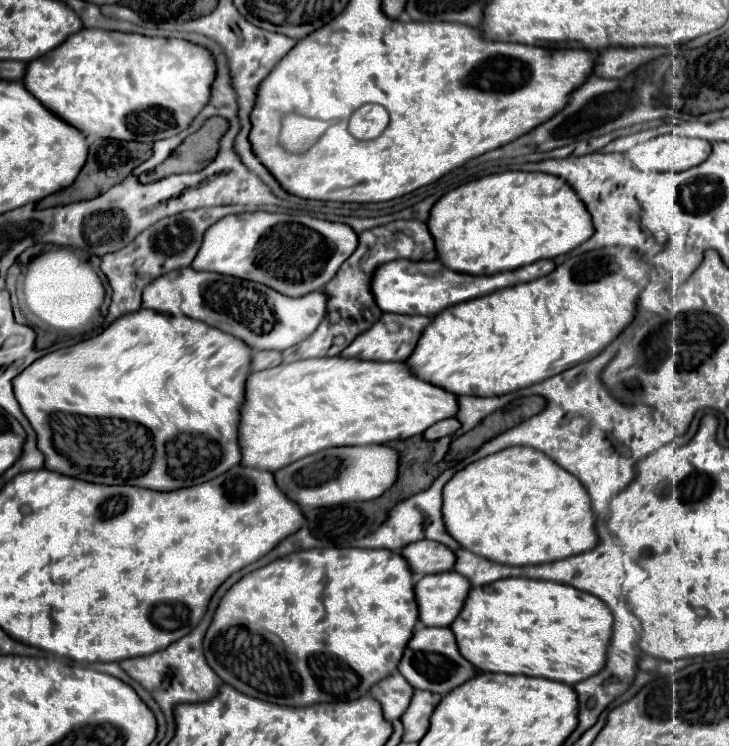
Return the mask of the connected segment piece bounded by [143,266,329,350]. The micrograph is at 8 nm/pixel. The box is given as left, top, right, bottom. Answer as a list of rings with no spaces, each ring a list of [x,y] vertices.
[[[191,266],[159,276],[143,292],[143,308],[151,308],[161,314],[183,312],[189,318],[197,318],[245,340],[253,350],[285,350],[309,338],[327,314],[327,300],[329,296],[325,290],[289,298],[257,282],[217,272],[201,272]]]

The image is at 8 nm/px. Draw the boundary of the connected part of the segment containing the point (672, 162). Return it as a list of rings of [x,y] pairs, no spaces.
[[[675,134],[657,136],[627,150],[627,162],[637,170],[689,170],[711,154],[711,142],[701,138],[681,138]]]

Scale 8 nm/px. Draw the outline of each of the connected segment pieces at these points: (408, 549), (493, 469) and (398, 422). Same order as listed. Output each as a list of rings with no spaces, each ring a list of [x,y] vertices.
[[[433,540],[413,542],[401,550],[401,556],[407,560],[411,572],[419,576],[453,570],[455,566],[455,554],[447,546]]]
[[[513,446],[457,472],[443,488],[447,532],[469,552],[507,566],[557,562],[597,546],[595,514],[583,484],[535,448]]]
[[[335,356],[281,364],[263,372],[251,372],[247,380],[247,398],[241,408],[239,428],[243,454],[241,464],[277,472],[325,448],[387,444],[423,434],[431,424],[455,416],[457,410],[457,394],[449,394],[447,390],[417,378],[405,362],[367,362],[359,358]]]

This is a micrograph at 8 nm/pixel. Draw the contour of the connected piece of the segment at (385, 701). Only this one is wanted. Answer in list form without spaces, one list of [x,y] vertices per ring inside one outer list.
[[[395,672],[389,678],[375,684],[371,696],[381,702],[383,716],[387,720],[395,720],[403,716],[405,708],[409,708],[409,700],[413,698],[413,686],[399,672]]]

